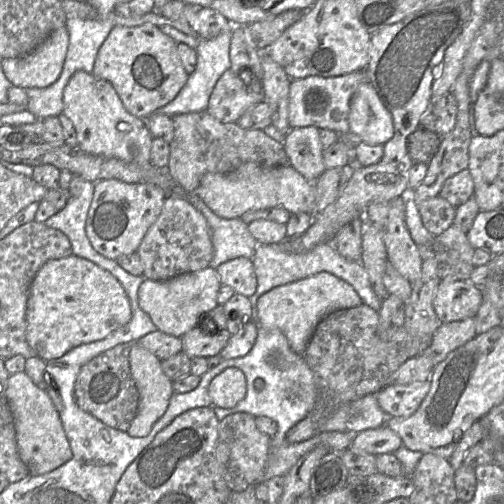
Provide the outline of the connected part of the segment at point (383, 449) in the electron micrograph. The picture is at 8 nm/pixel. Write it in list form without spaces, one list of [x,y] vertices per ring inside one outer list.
[[[386,425],[366,429],[355,435],[349,449],[356,454],[368,453],[372,455],[394,453],[402,445],[397,433]]]

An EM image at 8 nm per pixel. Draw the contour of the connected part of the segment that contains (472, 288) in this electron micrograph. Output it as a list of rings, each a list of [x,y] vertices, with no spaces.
[[[441,279],[433,308],[441,323],[453,322],[475,317],[483,300],[483,289],[469,280]]]

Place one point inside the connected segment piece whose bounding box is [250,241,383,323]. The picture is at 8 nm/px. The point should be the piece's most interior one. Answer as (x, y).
(274, 266)

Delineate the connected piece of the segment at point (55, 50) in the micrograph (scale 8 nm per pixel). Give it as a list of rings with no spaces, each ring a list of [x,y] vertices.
[[[66,26],[53,31],[34,51],[19,58],[2,58],[2,70],[15,87],[44,88],[60,76],[68,50]]]

